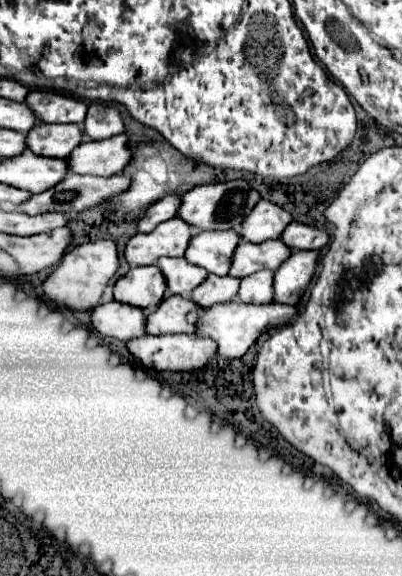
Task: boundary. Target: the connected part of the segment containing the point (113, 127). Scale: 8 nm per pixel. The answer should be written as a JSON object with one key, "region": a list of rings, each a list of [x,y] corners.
{"region":[[[90,103],[88,115],[84,121],[84,133],[88,139],[100,141],[100,139],[120,135],[124,131],[126,131],[124,119],[116,107],[110,107],[110,105],[102,107],[100,103]]]}

